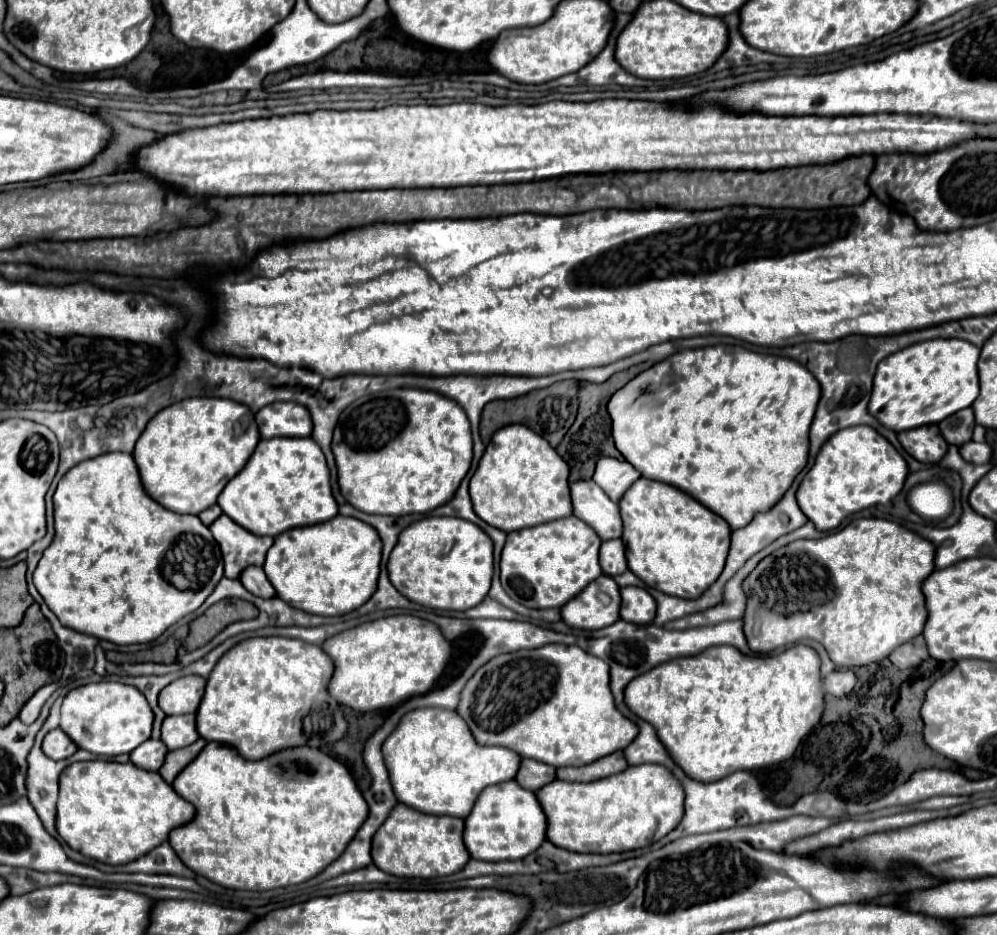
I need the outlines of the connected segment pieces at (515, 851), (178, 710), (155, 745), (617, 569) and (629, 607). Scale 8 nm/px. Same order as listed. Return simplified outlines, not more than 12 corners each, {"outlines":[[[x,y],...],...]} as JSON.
{"outlines":[[[486,787],[464,819],[472,859],[522,859],[546,839],[534,791]],[[186,675],[162,689],[166,715],[196,713],[206,679]],[[150,739],[130,753],[130,761],[146,771],[164,763],[168,749]],[[622,539],[602,541],[600,567],[610,577],[628,569]],[[622,587],[620,617],[646,625],[656,601],[642,587]]]}

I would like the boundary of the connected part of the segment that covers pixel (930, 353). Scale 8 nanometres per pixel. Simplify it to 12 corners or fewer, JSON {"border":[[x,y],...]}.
{"border":[[932,339],[886,357],[870,415],[930,425],[978,397],[980,349]]}

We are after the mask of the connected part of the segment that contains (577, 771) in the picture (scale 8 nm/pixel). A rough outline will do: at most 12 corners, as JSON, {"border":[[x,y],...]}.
{"border":[[622,751],[590,765],[560,767],[562,781],[596,781],[628,767]]}

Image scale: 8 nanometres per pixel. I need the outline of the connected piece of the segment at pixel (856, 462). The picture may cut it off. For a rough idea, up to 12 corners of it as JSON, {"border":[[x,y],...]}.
{"border":[[868,425],[834,433],[798,487],[818,531],[888,505],[906,461]]}

